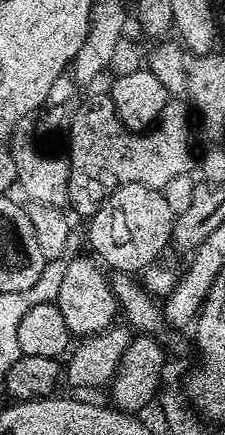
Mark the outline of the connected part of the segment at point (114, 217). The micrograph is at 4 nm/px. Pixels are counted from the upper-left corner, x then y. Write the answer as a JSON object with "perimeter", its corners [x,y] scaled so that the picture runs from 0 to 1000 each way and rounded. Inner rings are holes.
{"perimeter":[[[618,423],[533,428],[396,499],[413,586],[507,625],[627,628],[716,591],[702,586],[738,568],[760,568],[773,499],[773,485],[751,478],[747,464],[729,464],[707,434]]]}

